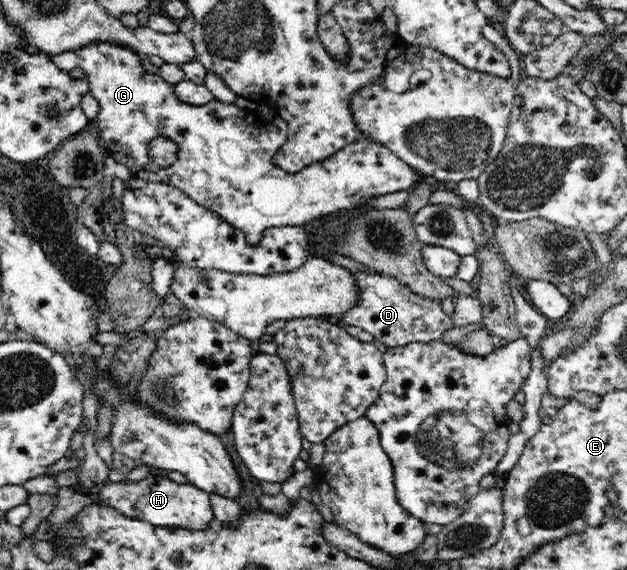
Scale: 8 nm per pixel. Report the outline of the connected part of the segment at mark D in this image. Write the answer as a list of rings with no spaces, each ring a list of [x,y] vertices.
[[[370,270],[368,273],[359,271],[354,279],[361,291],[361,303],[347,311],[345,315],[334,318],[342,325],[355,325],[363,331],[371,333],[374,339],[385,343],[388,348],[401,347],[413,342],[432,342],[439,339],[444,331],[453,327],[452,319],[443,312],[441,301],[430,301],[409,289],[393,276],[379,274]]]

